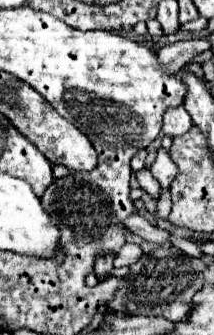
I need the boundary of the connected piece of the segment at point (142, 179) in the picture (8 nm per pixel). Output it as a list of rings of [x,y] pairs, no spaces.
[[[141,169],[141,171],[137,171],[135,173],[135,177],[137,177],[137,181],[139,181],[139,185],[141,185],[141,189],[143,191],[147,191],[153,199],[157,197],[157,193],[159,193],[159,185],[157,185],[157,181],[155,181],[155,177],[147,171],[147,169]]]

